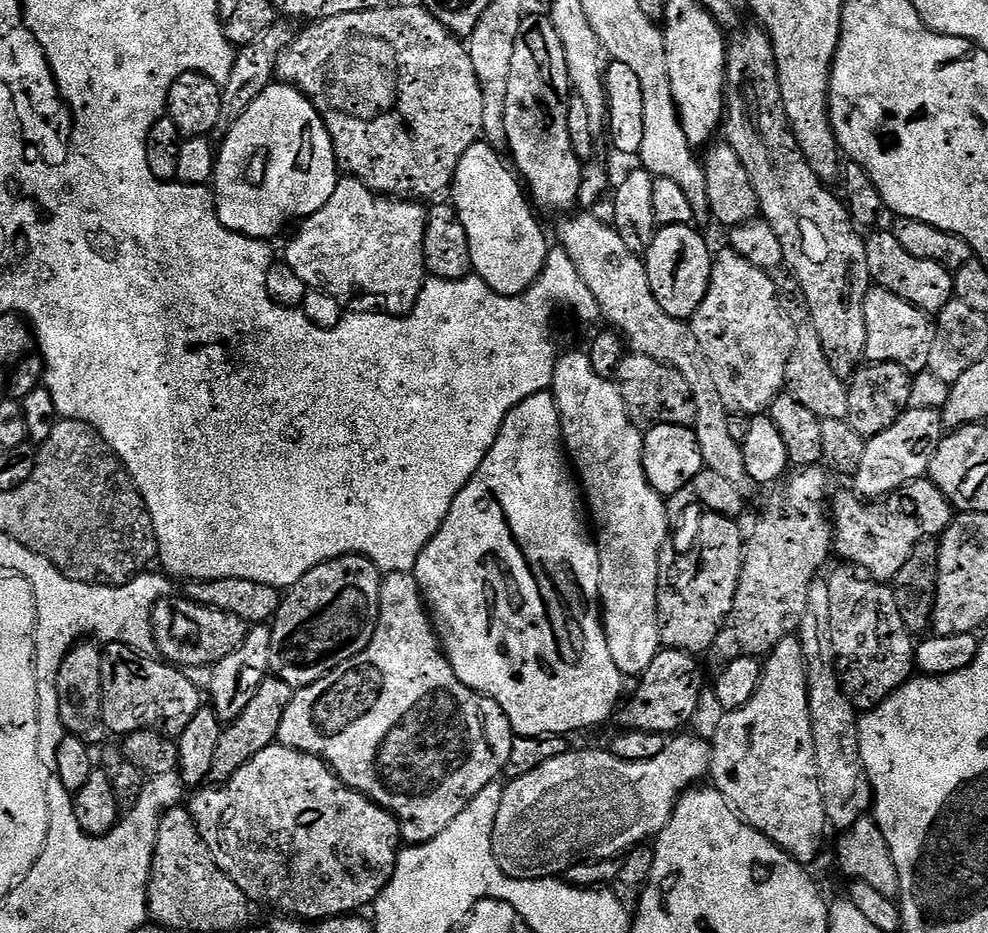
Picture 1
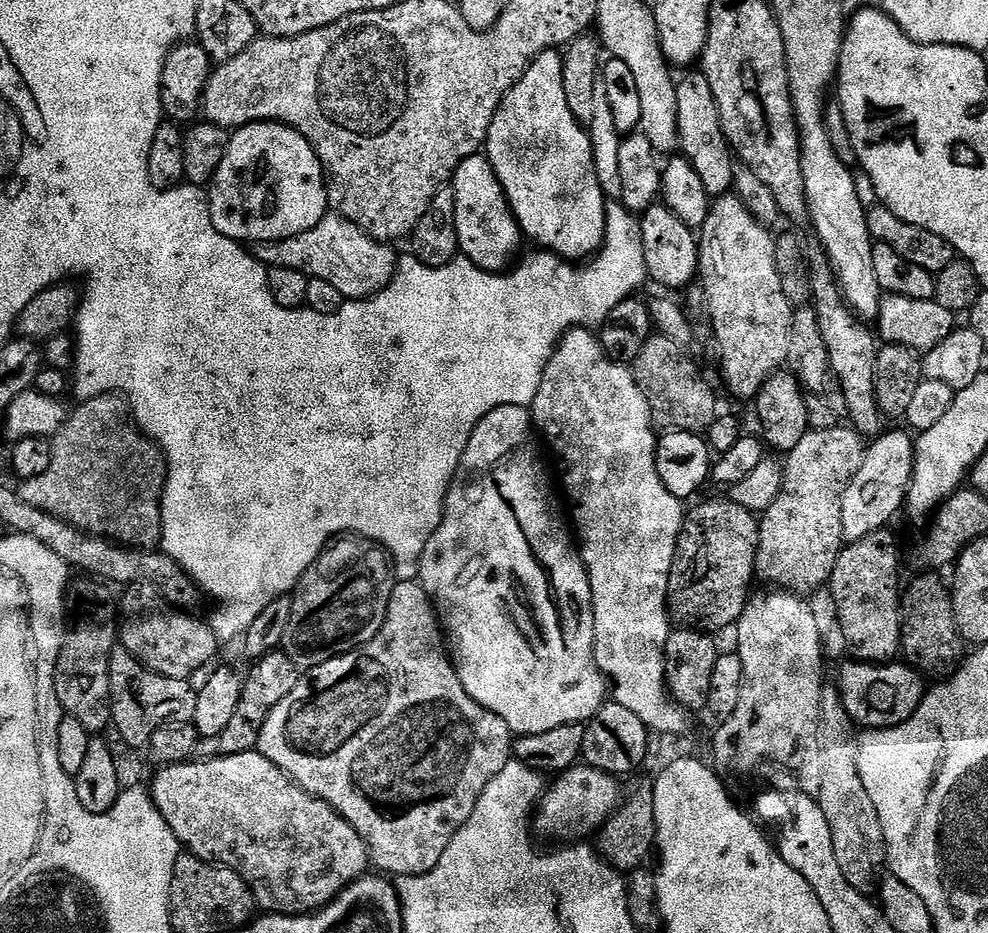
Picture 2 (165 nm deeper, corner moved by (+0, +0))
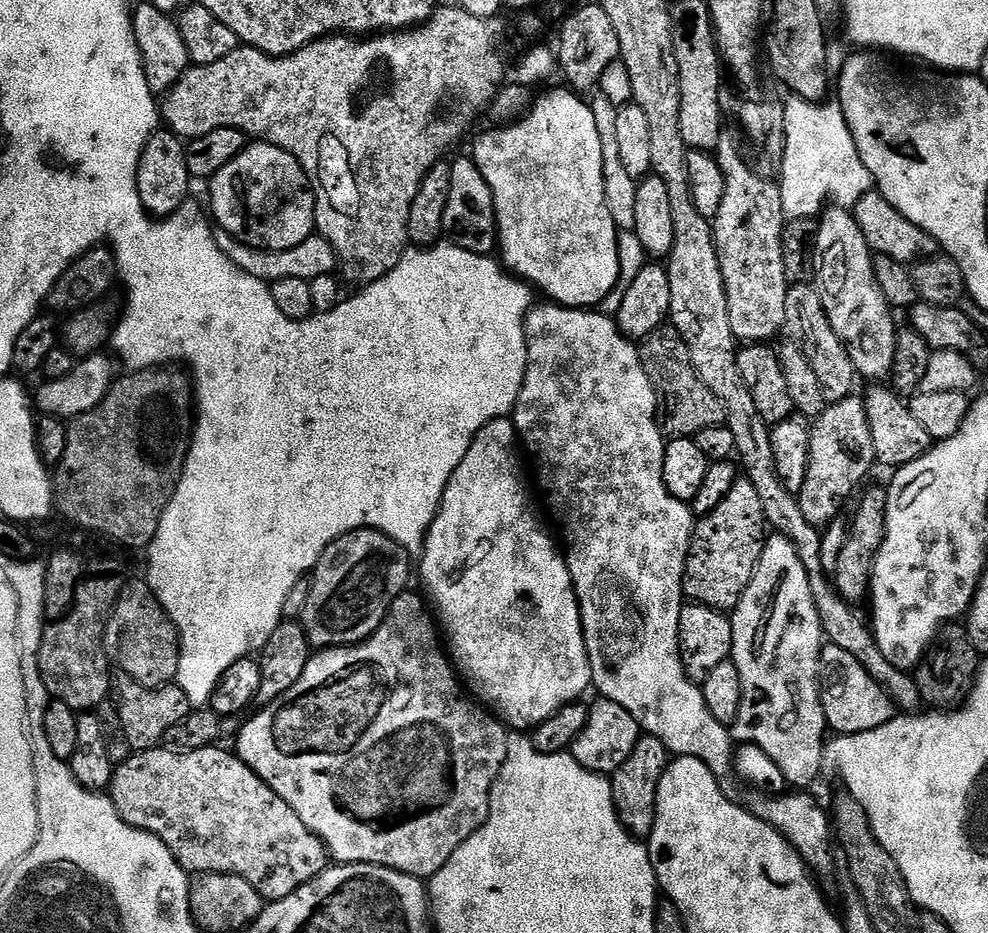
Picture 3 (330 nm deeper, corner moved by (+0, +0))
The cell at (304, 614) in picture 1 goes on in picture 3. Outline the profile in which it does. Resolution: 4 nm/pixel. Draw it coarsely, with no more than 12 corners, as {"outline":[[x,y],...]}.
{"outline":[[377,528],[335,540],[302,611],[316,650],[374,635],[409,587]]}

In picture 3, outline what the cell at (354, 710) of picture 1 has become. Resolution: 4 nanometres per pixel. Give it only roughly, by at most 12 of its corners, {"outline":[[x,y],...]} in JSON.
{"outline":[[425,597],[234,751],[333,861],[431,878],[510,732]]}

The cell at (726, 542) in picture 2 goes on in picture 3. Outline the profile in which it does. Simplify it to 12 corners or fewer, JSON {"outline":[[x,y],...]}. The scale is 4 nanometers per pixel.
{"outline":[[737,478],[692,529],[689,601],[731,613],[760,561],[758,490]]}

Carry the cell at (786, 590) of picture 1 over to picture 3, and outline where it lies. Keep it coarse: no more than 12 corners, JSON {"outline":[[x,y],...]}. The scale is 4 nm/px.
{"outline":[[853,394],[811,425],[798,493],[814,526],[876,464],[868,410]]}

